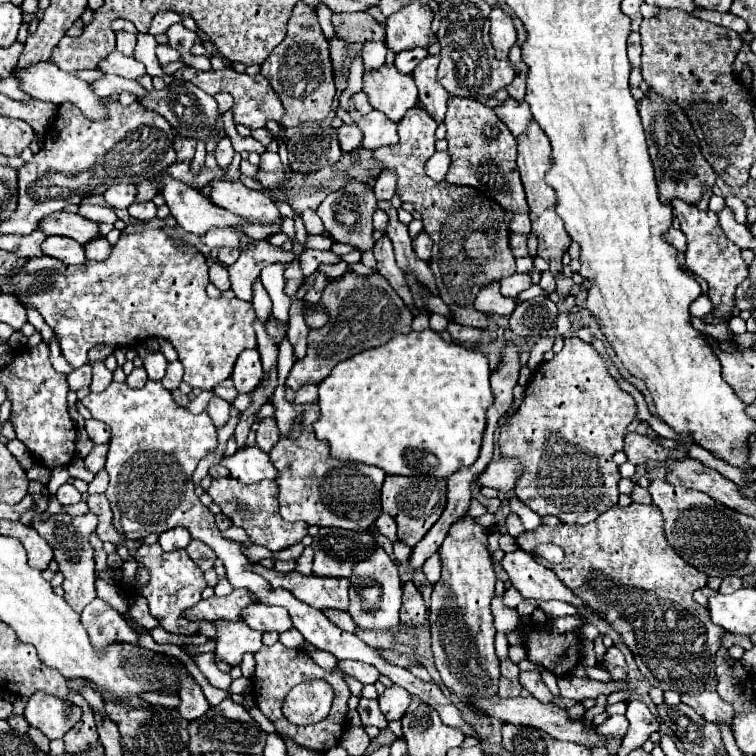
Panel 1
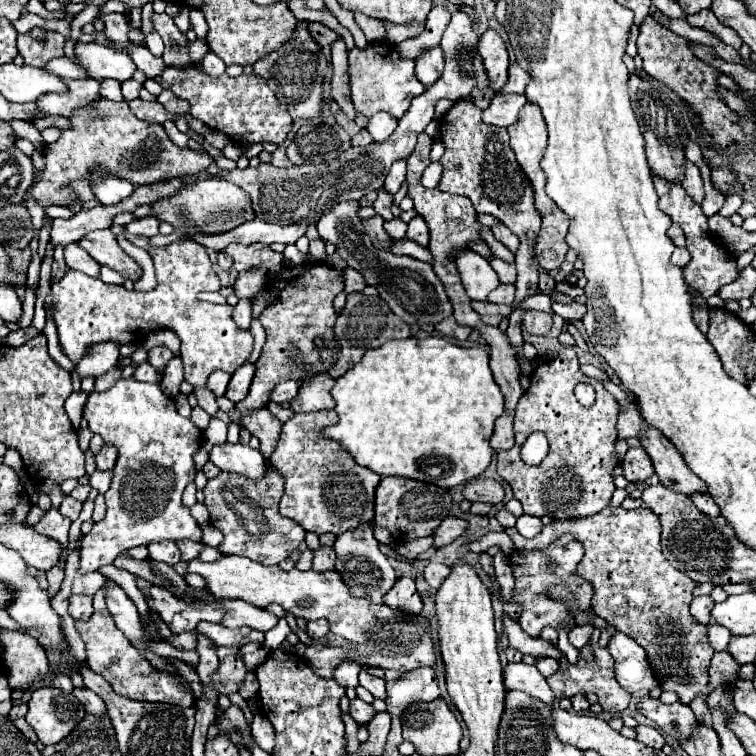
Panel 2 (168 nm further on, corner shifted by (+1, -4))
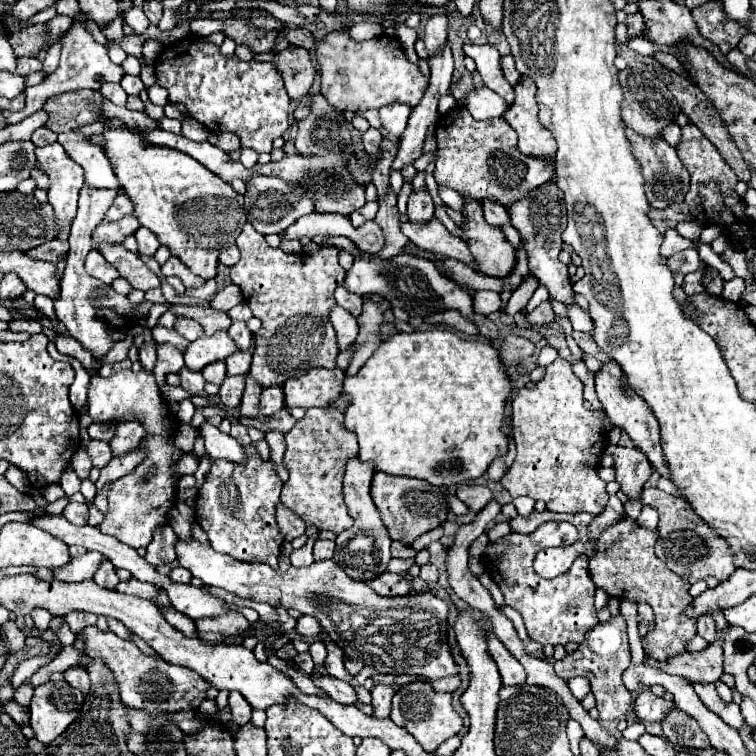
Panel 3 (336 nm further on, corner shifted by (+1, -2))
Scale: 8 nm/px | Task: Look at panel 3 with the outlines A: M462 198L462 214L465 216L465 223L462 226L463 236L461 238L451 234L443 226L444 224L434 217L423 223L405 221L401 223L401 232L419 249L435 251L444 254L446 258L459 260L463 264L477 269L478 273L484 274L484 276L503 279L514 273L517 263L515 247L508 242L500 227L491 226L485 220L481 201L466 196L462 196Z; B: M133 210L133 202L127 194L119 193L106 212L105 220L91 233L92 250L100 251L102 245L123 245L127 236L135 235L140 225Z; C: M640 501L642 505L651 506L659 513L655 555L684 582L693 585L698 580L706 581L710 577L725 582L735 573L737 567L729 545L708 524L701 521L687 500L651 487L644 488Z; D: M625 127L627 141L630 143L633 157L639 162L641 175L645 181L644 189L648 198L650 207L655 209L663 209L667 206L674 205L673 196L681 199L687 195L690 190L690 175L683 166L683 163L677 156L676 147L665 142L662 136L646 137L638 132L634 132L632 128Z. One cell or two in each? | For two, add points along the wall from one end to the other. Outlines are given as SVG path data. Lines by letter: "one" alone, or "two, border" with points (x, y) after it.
A: two, border (460, 238), (466, 243), (471, 260), (477, 268)
B: two, border (132, 214), (127, 213), (120, 218), (105, 220)
C: one
D: one

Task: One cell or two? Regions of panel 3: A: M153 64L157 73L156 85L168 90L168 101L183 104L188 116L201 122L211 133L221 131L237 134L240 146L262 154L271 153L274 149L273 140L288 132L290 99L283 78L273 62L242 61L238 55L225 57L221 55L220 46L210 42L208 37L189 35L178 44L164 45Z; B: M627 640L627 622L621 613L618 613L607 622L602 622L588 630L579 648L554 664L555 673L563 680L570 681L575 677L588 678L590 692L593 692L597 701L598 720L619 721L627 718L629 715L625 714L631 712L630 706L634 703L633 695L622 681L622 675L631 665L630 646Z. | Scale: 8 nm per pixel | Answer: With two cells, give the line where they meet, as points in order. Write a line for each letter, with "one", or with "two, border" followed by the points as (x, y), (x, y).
A: one
B: one

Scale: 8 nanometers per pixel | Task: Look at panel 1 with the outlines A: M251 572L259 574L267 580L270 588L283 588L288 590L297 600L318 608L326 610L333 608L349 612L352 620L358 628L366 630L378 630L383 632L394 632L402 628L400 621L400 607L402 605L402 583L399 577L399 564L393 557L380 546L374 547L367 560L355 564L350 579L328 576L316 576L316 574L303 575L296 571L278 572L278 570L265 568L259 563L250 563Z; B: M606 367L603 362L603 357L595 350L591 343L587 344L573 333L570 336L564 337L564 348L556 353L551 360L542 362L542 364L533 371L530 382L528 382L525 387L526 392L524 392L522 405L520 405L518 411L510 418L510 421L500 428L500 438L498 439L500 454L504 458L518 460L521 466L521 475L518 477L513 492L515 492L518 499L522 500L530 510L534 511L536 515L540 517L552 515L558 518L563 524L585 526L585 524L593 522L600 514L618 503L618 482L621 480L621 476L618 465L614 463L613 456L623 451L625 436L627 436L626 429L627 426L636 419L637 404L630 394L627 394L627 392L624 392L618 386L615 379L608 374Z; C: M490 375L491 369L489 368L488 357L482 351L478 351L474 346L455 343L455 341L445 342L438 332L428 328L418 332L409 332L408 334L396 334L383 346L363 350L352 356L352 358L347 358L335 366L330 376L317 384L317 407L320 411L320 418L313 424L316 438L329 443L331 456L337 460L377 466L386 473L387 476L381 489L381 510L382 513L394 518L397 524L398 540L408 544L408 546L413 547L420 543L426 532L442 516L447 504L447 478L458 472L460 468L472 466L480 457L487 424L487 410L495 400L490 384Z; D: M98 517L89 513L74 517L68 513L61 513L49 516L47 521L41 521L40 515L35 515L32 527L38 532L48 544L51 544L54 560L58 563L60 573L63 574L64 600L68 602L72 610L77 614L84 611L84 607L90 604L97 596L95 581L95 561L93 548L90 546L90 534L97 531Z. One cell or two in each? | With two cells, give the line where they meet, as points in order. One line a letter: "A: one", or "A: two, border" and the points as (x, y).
A: two, border (350, 579), (348, 586), (349, 611)
B: one
C: two, border (387, 475), (414, 476), (426, 474), (446, 479)
D: one

